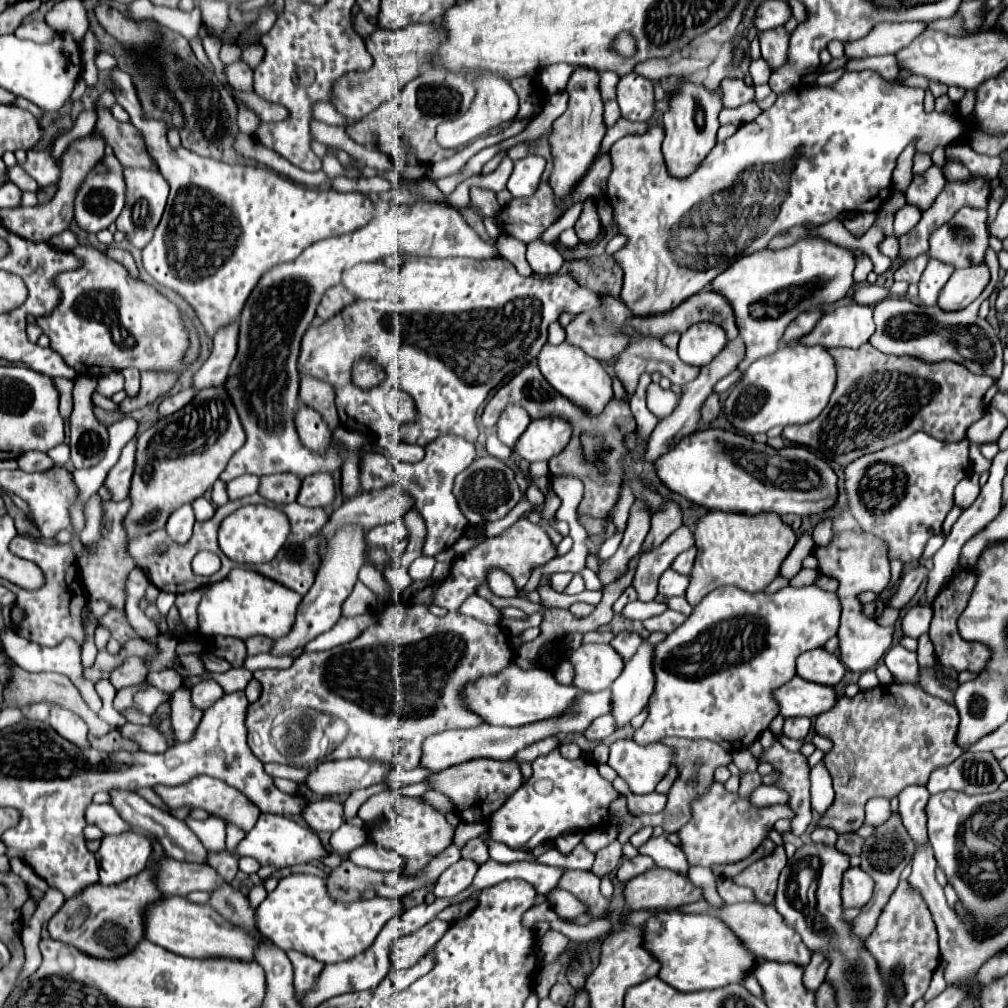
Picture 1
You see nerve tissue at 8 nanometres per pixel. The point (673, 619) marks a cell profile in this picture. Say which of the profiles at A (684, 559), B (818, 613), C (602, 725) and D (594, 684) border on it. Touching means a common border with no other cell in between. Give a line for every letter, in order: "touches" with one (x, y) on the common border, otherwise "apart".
A: apart
B: touches (678, 626)
C: apart
D: apart

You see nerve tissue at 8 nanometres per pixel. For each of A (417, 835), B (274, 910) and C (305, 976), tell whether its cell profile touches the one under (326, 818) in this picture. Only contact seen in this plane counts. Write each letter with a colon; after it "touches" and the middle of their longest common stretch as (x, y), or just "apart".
A: apart
B: apart
C: apart

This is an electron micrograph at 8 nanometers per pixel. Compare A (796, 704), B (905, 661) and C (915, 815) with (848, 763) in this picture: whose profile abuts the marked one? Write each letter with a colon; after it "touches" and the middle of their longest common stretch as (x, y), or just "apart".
A: touches (829, 709)
B: touches (907, 683)
C: touches (909, 785)

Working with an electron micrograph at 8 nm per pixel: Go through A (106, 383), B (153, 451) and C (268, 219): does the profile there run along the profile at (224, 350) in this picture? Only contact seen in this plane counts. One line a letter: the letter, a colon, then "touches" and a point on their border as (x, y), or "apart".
A: apart
B: touches (210, 387)
C: touches (223, 327)

